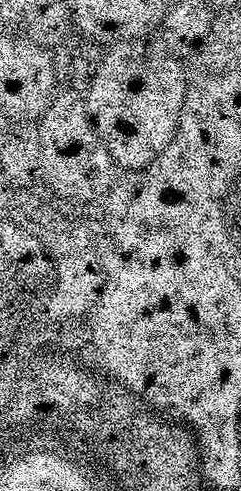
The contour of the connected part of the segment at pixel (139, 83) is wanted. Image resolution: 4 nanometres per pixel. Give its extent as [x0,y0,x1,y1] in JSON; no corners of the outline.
[84,40,187,171]

